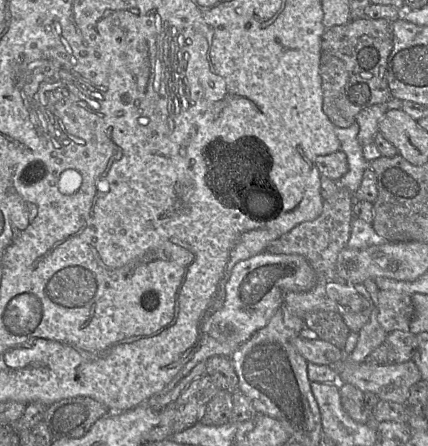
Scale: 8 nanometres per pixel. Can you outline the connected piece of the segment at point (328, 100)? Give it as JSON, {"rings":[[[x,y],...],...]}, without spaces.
{"rings":[[[362,17],[327,28],[321,39],[323,111],[337,127],[348,128],[363,109],[391,97],[387,61],[393,48],[393,21]]]}

